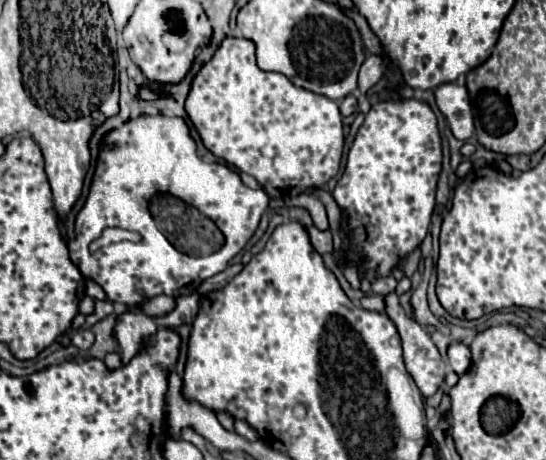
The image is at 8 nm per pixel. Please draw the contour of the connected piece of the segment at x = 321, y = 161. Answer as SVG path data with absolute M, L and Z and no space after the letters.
M226 38L216 54L202 66L192 82L186 112L204 146L238 170L252 174L270 198L290 198L312 186L322 186L340 170L344 148L342 114L334 100L294 86L284 74L264 72L256 66L254 44L244 38Z

